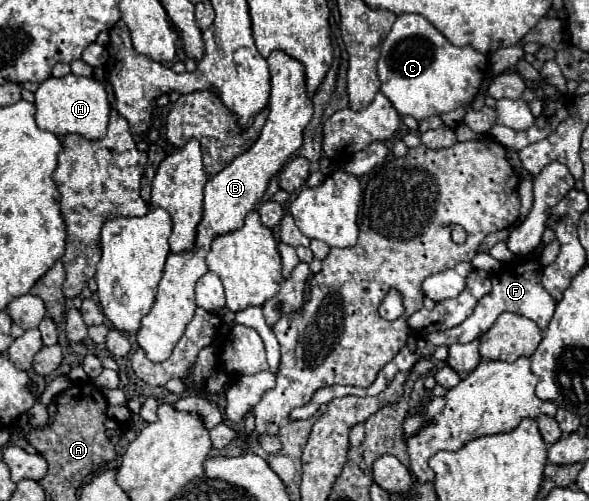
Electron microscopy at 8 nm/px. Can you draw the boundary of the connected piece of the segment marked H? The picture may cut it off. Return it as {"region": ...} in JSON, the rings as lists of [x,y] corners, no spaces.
{"region":[[[67,74],[63,78],[47,78],[39,84],[39,90],[35,92],[35,106],[37,126],[55,136],[81,134],[87,140],[99,140],[107,134],[111,106],[103,84],[93,78],[83,78],[75,74]]]}

